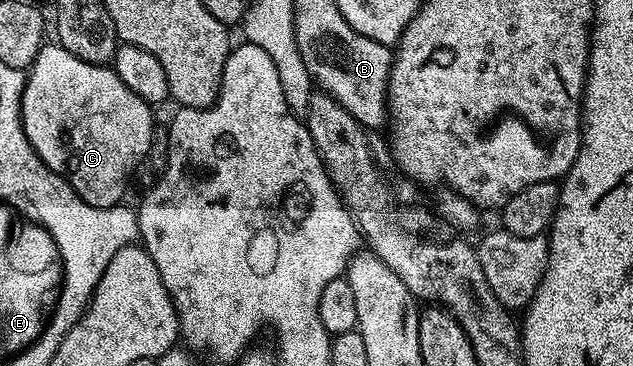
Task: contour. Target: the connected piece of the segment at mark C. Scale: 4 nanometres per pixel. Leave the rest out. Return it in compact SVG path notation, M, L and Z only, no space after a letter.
M57 42L47 43L38 51L22 91L22 129L38 159L48 171L64 177L79 198L97 208L112 208L123 203L122 195L134 171L150 152L150 143L154 140L154 112L147 100L136 95L115 74L113 67L82 61Z

